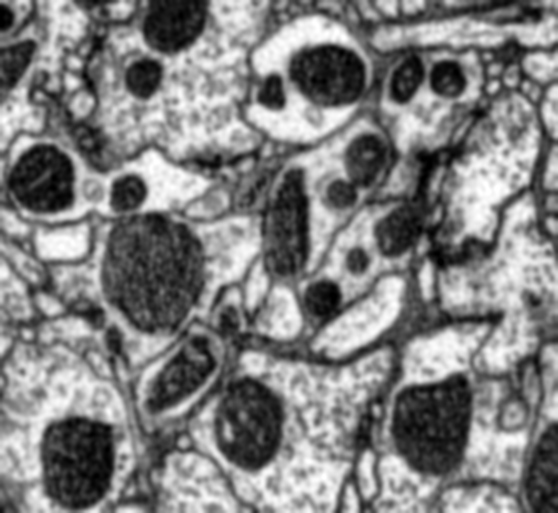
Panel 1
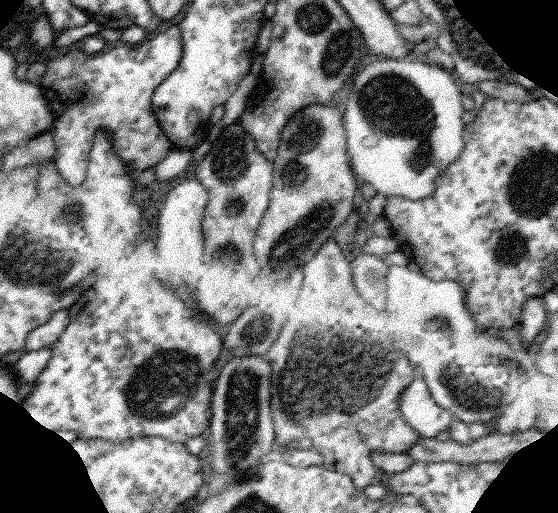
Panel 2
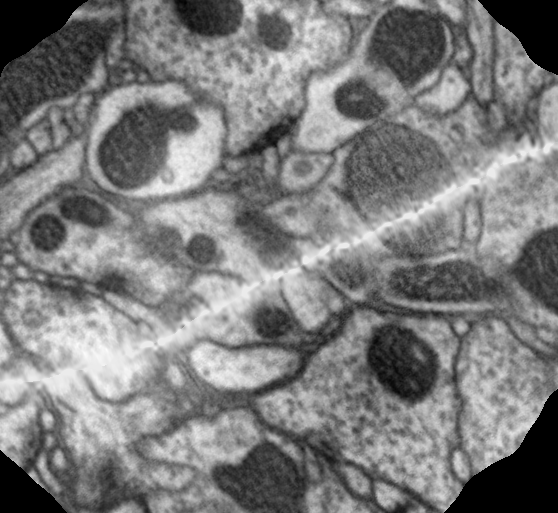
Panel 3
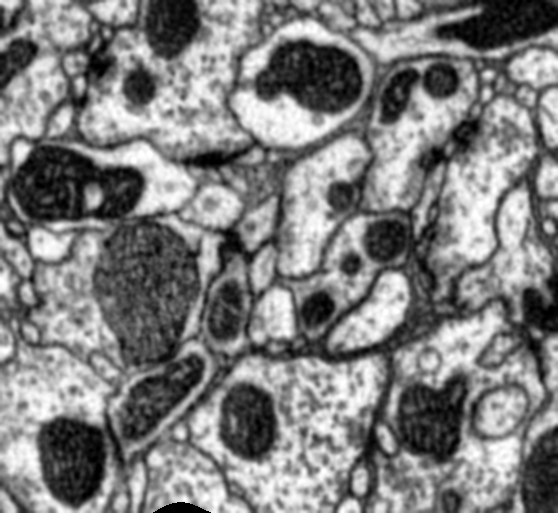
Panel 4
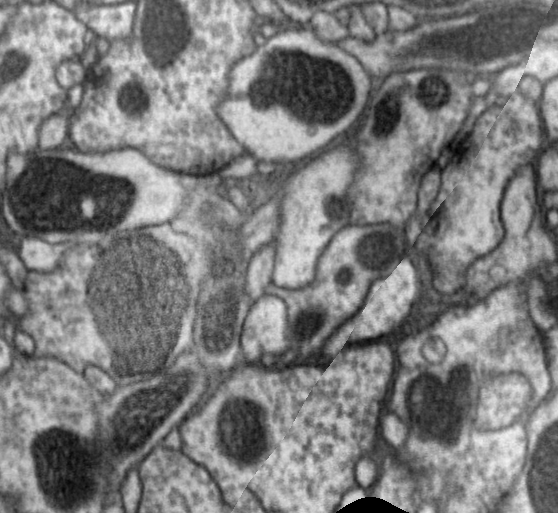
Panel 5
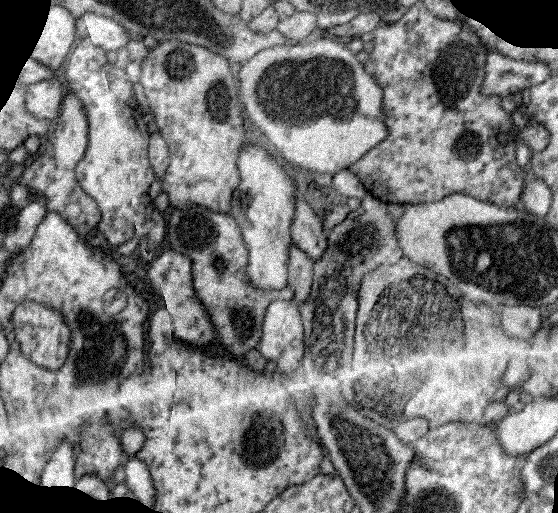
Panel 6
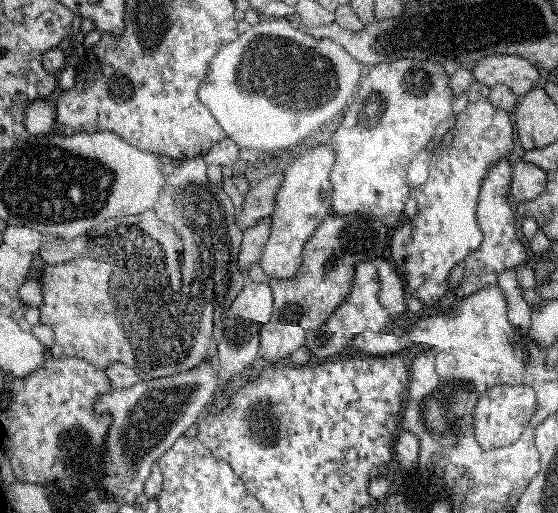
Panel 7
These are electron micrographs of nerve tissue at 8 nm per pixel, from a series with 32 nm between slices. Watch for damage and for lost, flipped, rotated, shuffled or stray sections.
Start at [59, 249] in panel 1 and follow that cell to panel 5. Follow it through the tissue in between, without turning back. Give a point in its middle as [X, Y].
[36, 255]

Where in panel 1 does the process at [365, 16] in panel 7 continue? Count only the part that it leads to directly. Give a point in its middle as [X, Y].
[387, 2]

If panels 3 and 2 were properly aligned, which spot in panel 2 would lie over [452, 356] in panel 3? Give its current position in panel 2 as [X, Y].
[168, 434]

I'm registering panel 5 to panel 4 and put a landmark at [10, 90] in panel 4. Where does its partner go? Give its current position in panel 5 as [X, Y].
[4, 100]

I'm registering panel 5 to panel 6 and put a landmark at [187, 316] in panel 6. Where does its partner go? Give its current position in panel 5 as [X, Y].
[371, 315]

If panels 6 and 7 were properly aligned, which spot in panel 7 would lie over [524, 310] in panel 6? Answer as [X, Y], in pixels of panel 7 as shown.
[24, 229]

